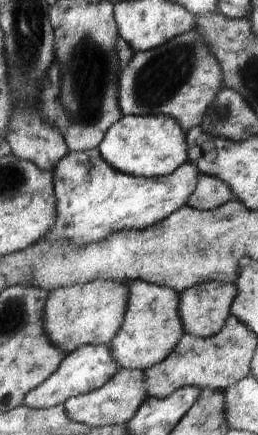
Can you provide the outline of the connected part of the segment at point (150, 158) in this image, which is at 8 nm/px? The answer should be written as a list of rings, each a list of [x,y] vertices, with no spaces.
[[[122,115],[105,134],[98,149],[109,165],[137,177],[163,177],[177,171],[190,157],[187,132],[169,115]]]

